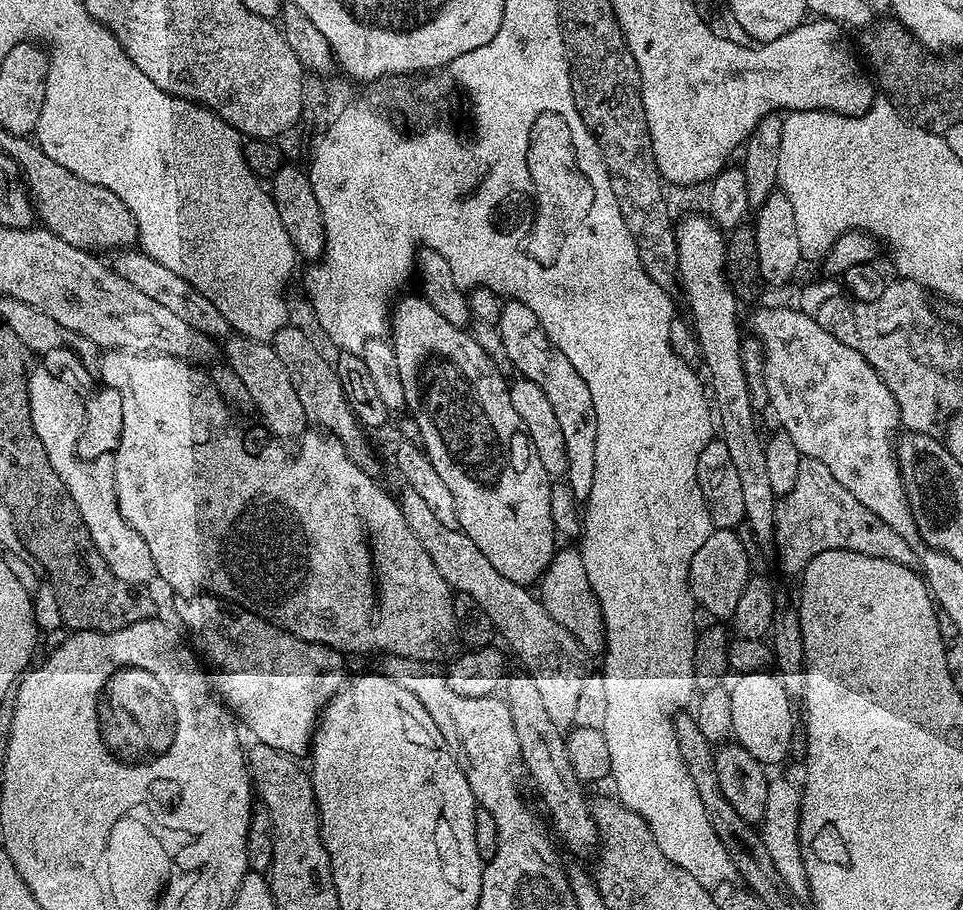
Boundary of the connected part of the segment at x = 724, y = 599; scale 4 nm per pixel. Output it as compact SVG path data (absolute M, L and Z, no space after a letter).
M731 528L713 530L710 538L702 542L698 554L694 554L694 562L690 562L688 585L692 598L703 611L705 608L712 618L731 618L734 606L738 606L738 598L742 598L742 590L749 582L748 552L740 541L740 534Z

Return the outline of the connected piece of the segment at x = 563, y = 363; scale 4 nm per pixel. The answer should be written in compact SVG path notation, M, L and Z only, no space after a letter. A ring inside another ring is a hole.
M509 299L503 305L498 329L502 343L506 346L507 357L516 367L517 373L534 382L550 398L555 417L558 418L562 434L566 438L566 481L580 502L587 501L590 486L594 482L594 454L590 447L590 404L586 399L582 378L572 365L572 357L567 352L558 350L554 342L550 342L546 330L542 330L538 314L534 314L530 306L517 300Z

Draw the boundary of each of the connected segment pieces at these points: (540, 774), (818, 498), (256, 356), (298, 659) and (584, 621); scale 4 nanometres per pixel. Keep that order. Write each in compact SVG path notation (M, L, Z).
M512 674L507 677L506 699L518 734L520 763L524 766L527 779L536 783L540 798L556 823L556 832L560 835L561 842L572 852L588 852L598 844L590 796L584 793L585 785L574 774L565 733L558 726L554 726L554 722L550 722L534 678L527 674L519 675Z
M801 459L794 490L779 497L776 505L774 548L777 553L780 551L780 564L788 572L803 573L804 567L826 550L850 550L912 566L918 560L912 547L910 541L890 530L882 518L866 510L866 506L862 506L862 502L858 502L858 498L854 498L854 494L817 460Z
M232 334L223 341L223 359L234 368L235 373L242 378L243 385L249 391L249 398L254 408L260 411L264 424L278 440L287 440L293 436L303 435L309 427L306 414L303 413L302 405L298 402L297 393L293 389L289 375L282 366L281 359L272 348L271 343L263 340L252 340L249 336Z
M192 594L185 600L188 601L179 605L180 623L197 657L210 669L219 699L246 732L248 727L255 743L274 746L274 750L285 752L293 758L303 757L303 752L305 755L309 751L320 714L329 702L333 687L332 672L340 668L341 653L325 644L297 640L294 634L277 624L269 624L254 612L240 610L235 613L237 616L232 616L233 609L218 596Z
M561 547L553 556L550 566L538 581L538 599L544 608L580 643L585 653L596 654L604 651L604 617L600 614L600 603L596 601L590 578L586 578L586 566L582 566L582 554L579 547Z

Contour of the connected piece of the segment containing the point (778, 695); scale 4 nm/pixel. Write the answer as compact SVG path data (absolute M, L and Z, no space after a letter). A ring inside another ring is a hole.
M775 671L742 672L730 684L730 718L735 743L743 746L765 766L776 764L788 756L792 748L793 697L782 686Z

